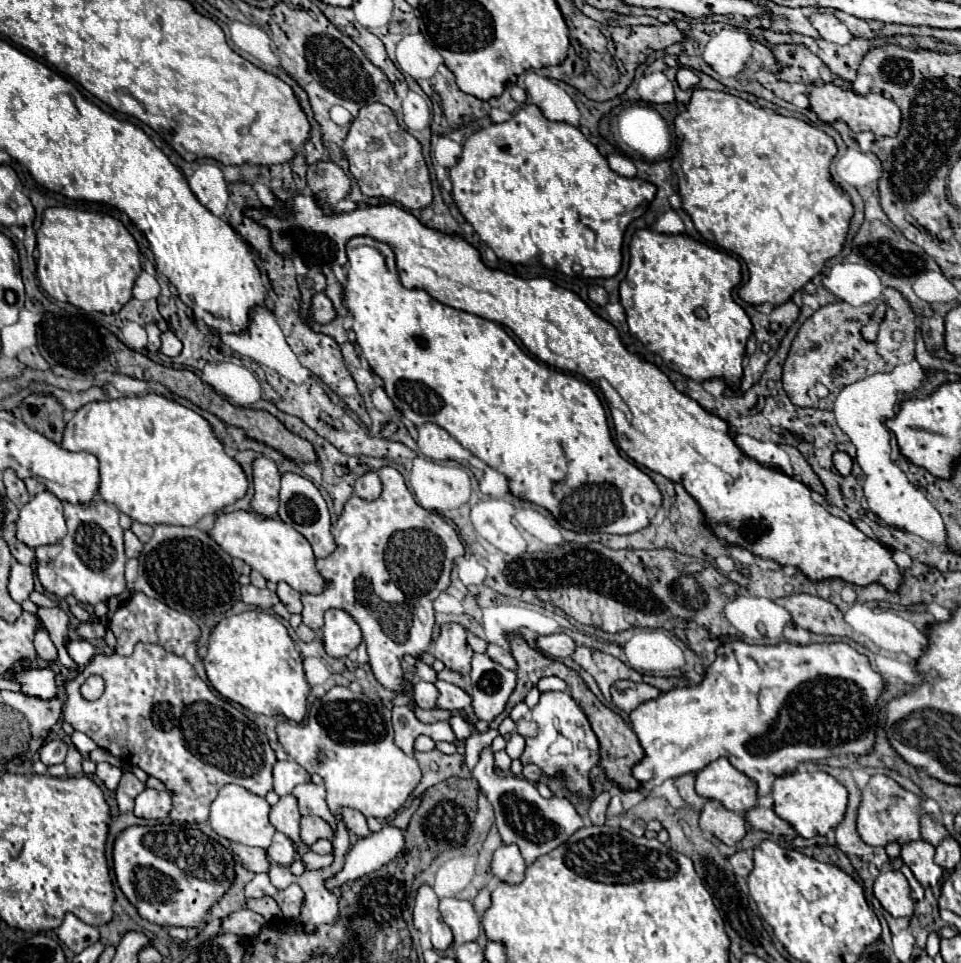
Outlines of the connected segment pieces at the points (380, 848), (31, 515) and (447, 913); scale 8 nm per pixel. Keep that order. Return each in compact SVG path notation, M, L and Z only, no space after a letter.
M383 826L377 834L361 838L345 856L345 868L329 880L329 888L337 888L349 880L357 880L385 866L405 846L403 832L393 826Z
M39 492L19 512L17 538L29 548L43 544L57 544L67 532L63 518L63 504L51 492Z
M443 898L439 912L441 912L443 920L449 924L455 944L473 942L481 934L481 918L477 916L477 912L473 910L473 904L469 900Z

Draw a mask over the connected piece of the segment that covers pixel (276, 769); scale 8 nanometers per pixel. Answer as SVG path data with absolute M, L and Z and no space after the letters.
M285 760L285 762L275 762L273 766L273 790L279 796L287 796L293 792L297 784L309 782L309 774L295 762L295 760Z

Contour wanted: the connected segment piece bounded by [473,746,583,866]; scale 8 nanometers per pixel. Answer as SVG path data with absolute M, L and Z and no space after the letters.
M485 746L479 754L479 762L473 768L473 778L479 782L487 800L491 802L497 818L497 828L505 844L517 844L525 858L525 864L533 864L543 854L549 854L557 846L561 846L573 832L583 828L583 820L577 814L575 806L567 798L543 798L535 784L525 778L503 778L495 772L491 746Z

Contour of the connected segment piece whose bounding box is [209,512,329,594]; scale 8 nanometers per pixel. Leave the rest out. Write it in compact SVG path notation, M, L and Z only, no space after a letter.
M231 512L215 518L215 526L209 532L213 540L233 558L241 558L253 570L261 572L265 580L287 582L301 594L321 594L329 584L315 568L315 554L311 544L295 528L289 528L281 518L265 518L255 512Z

